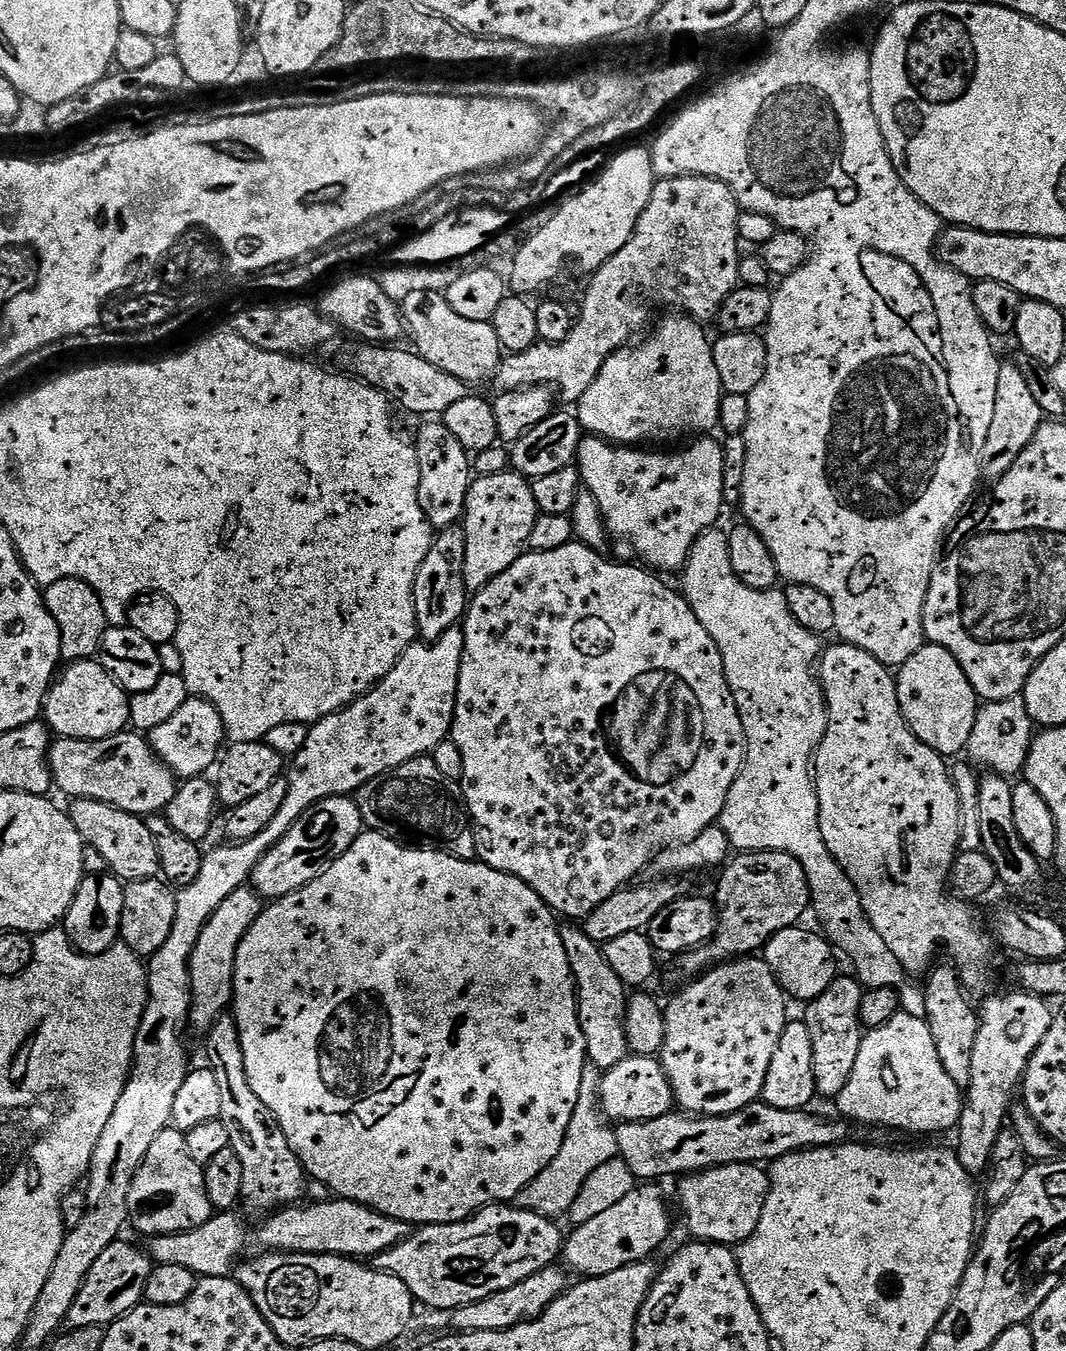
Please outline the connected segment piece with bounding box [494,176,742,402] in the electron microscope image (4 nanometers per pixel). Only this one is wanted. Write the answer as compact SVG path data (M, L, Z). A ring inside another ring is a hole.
M669 176L657 179L650 194L650 202L642 218L638 218L638 226L626 246L622 246L618 254L614 254L601 268L591 273L589 280L592 281L584 292L584 305L580 312L578 308L576 325L570 330L570 335L557 344L537 342L530 350L505 355L494 377L497 389L509 392L534 384L546 384L563 399L565 396L571 402L579 402L582 394L590 390L594 378L598 378L606 358L629 347L653 323L652 315L659 308L679 310L697 322L711 321L718 314L722 302L726 302L726 298L740 284L738 266L742 251L737 228L741 213L742 209L734 194L720 180L709 176Z

